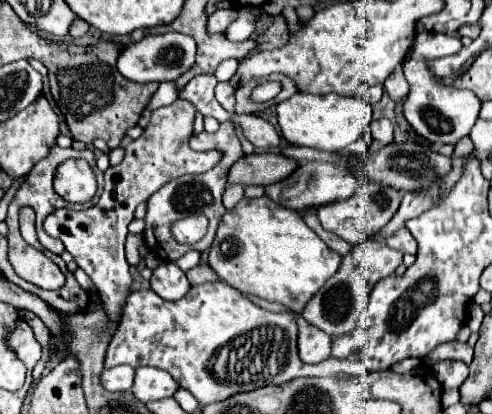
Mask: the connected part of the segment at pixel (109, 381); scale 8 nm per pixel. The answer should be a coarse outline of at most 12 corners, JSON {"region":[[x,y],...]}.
{"region":[[129,365],[103,369],[101,385],[107,391],[127,391],[135,369]]}

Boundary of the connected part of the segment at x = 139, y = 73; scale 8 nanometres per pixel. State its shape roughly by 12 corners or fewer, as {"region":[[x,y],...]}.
{"region":[[185,33],[147,35],[123,49],[117,69],[163,83],[195,63]]}

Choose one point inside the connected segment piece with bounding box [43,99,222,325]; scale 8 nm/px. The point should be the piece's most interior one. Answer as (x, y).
(95, 237)

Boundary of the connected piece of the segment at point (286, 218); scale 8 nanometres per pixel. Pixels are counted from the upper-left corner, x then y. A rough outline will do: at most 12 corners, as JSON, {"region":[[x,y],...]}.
{"region":[[267,195],[225,213],[209,267],[301,313],[339,269]]}

